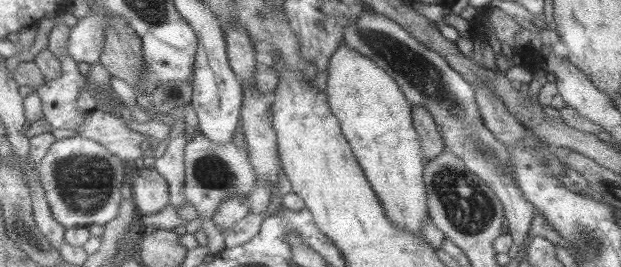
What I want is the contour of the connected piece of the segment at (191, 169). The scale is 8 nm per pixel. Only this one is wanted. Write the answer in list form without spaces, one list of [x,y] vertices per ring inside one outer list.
[[[199,132],[185,150],[186,202],[193,204],[198,215],[213,219],[218,208],[230,196],[248,196],[253,193],[258,181],[258,171],[251,163],[248,144],[236,146],[236,142],[216,143]]]

